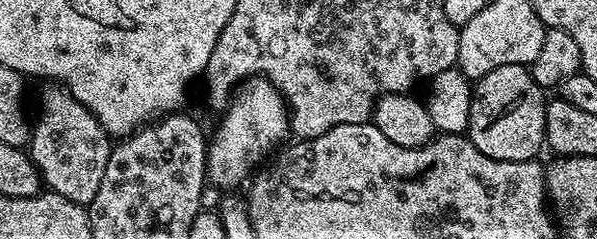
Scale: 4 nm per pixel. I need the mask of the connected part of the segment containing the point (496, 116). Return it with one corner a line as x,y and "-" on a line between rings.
506,65
478,78
471,90
466,136
489,159
533,161
549,137
549,101
526,65

